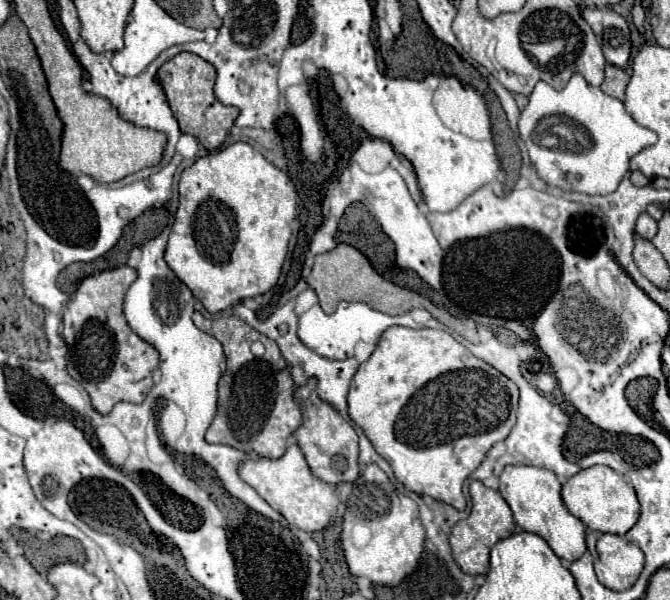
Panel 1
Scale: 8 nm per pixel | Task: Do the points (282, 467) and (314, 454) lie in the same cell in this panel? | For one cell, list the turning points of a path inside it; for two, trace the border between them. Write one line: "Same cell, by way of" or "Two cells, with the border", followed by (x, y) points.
Two cells, with the border (293, 442), (296, 442), (303, 451), (311, 472), (317, 478), (323, 480), (323, 482), (337, 486)

